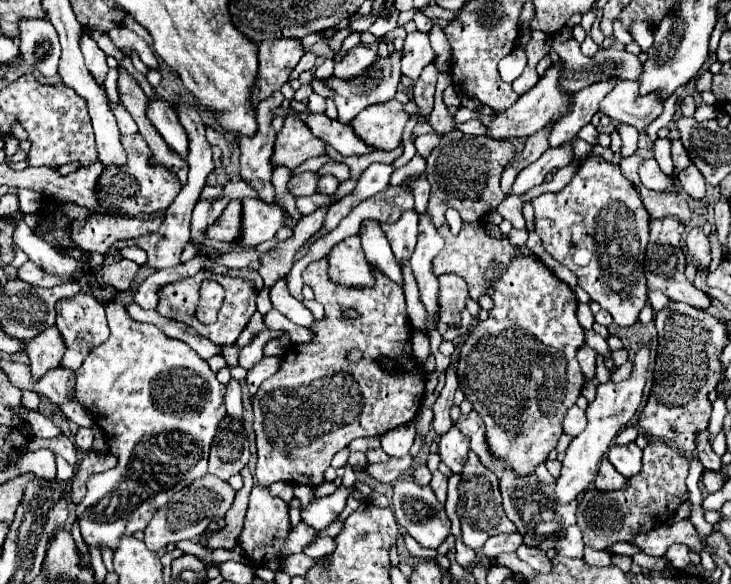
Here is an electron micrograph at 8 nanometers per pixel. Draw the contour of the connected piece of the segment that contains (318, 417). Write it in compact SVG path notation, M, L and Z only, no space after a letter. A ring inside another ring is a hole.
M314 261L302 273L304 283L310 285L316 295L316 301L324 305L326 319L316 321L316 325L312 327L314 339L310 343L288 347L278 373L274 373L260 385L258 393L252 399L254 431L258 445L256 479L264 487L270 487L276 481L300 483L310 487L322 485L324 471L340 449L344 449L350 441L358 437L380 437L384 435L384 431L410 423L416 417L420 409L420 399L424 395L424 379L420 377L416 361L412 361L410 325L402 287L390 281L380 271L376 271L376 287L372 289L352 291L346 287L336 287L334 283L328 281L326 267L328 267L326 261ZM348 309L356 309L360 315L356 319L344 317L344 311ZM350 349L360 349L364 353L364 359L358 363L348 363L344 359L344 353ZM380 357L392 357L404 369L404 373L402 375L386 373L376 363Z

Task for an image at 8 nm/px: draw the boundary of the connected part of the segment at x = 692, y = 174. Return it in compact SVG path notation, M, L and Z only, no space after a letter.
M690 165L688 169L680 171L678 181L680 181L682 189L684 189L690 197L694 197L694 199L702 199L702 197L704 197L706 181L704 181L704 177L700 175L700 171L698 171L696 165Z

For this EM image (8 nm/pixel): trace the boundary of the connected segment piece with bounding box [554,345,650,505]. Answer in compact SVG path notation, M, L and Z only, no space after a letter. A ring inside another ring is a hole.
M644 345L634 355L634 369L632 369L628 379L624 379L620 383L598 385L596 399L586 409L588 425L586 425L586 429L580 435L576 435L570 441L570 445L566 449L566 457L562 461L562 471L560 471L560 477L556 481L556 489L554 489L558 503L568 505L570 501L576 499L576 495L580 491L588 489L588 485L596 479L598 465L600 465L604 453L610 449L610 445L614 443L616 435L624 429L624 425L634 417L634 413L636 413L636 409L638 409L640 401L642 401L642 391L644 391L644 385L646 385L648 365L650 365L650 347Z

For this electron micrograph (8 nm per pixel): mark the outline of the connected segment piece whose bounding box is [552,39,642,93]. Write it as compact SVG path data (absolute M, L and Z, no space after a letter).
M570 39L566 43L560 43L560 41L554 41L552 45L556 49L556 53L566 61L566 71L562 73L562 87L564 91L580 91L582 87L588 87L596 81L602 81L602 79L608 79L608 77L620 77L620 79L636 79L636 75L640 75L640 67L642 63L638 61L636 55L630 55L628 51L624 49L602 49L598 51L594 57L584 57L582 51L580 51L580 43L576 39Z

